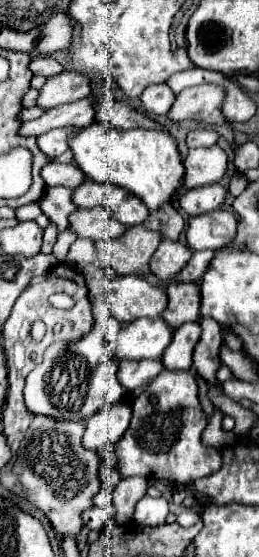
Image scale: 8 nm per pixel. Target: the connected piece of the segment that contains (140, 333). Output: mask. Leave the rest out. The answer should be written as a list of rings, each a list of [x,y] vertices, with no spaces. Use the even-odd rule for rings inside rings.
[[[162,317],[156,319],[140,319],[140,321],[132,321],[132,325],[124,325],[122,331],[118,333],[116,339],[116,355],[120,359],[162,359],[164,349],[170,345],[172,341],[172,329],[168,327],[168,323]]]

